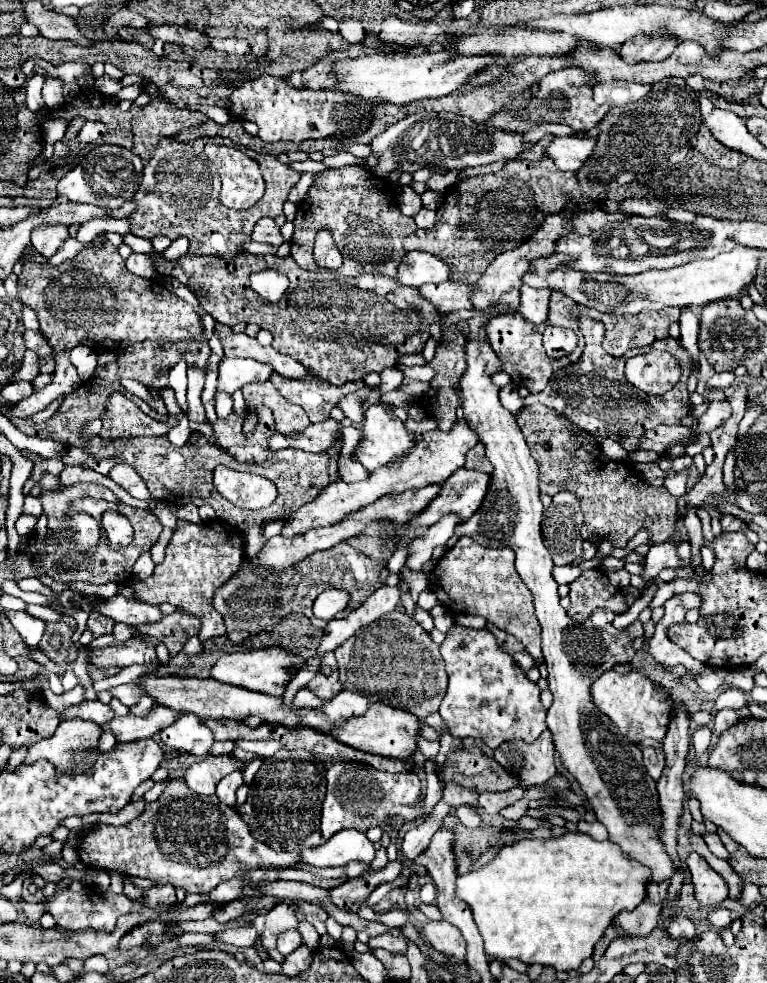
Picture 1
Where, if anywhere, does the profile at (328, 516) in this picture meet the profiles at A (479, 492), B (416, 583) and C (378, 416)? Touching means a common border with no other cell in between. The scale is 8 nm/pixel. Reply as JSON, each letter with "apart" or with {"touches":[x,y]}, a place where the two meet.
{"A":{"touches":[451,474]},"B":"apart","C":{"touches":[395,457]}}

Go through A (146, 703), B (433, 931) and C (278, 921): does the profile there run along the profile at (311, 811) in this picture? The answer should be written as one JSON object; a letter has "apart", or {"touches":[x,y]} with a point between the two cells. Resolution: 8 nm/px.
{"A":"apart","B":"apart","C":"apart"}

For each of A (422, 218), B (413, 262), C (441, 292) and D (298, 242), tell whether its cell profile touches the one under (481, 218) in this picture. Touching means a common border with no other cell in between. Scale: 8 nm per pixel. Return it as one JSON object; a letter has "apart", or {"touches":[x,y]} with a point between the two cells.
{"A":{"touches":[434,223]},"B":{"touches":[435,256]},"C":{"touches":[462,281]},"D":{"touches":[407,237]}}

